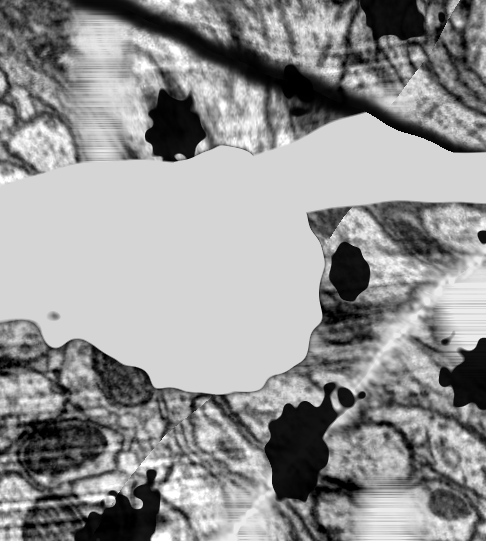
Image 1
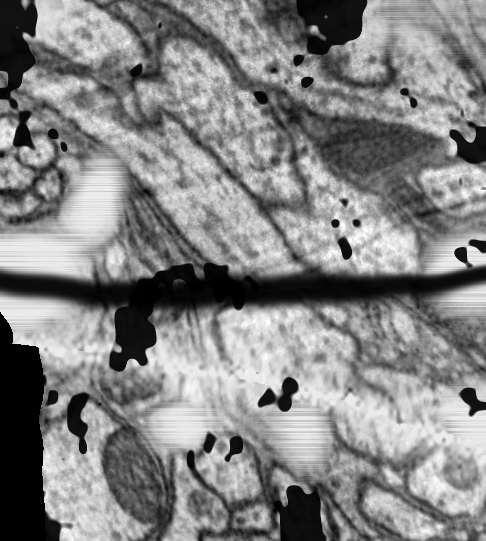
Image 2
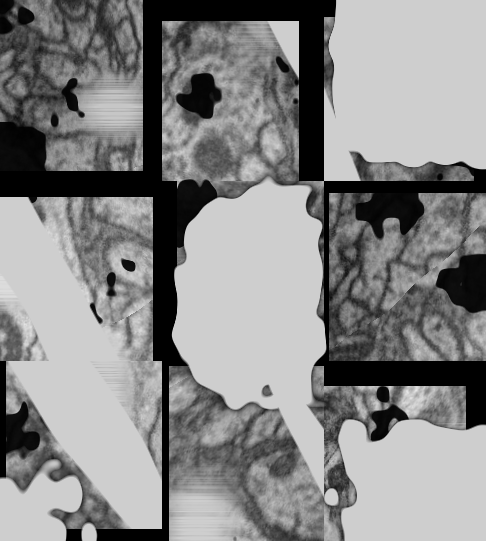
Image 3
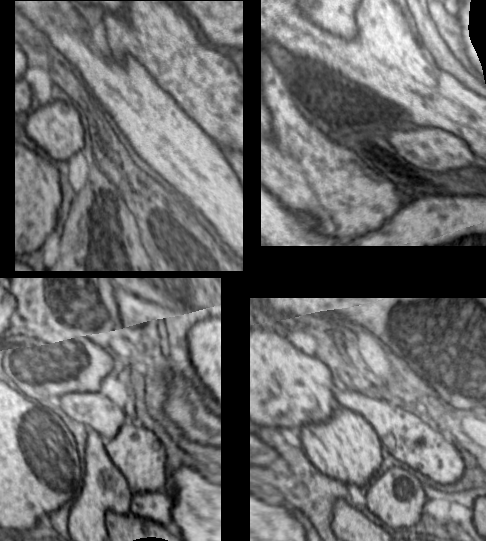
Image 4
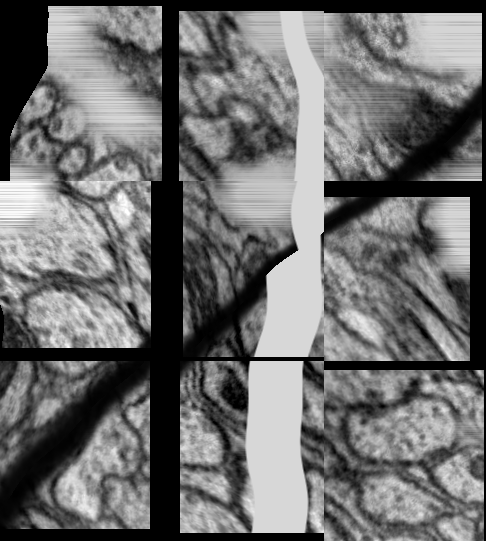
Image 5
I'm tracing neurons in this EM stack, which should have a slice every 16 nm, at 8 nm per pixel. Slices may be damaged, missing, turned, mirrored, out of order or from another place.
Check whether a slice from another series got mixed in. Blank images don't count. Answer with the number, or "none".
3

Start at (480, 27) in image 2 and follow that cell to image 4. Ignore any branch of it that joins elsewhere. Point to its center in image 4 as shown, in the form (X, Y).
(449, 29)

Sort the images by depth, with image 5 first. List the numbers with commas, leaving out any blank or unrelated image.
5, 1, 4, 2

